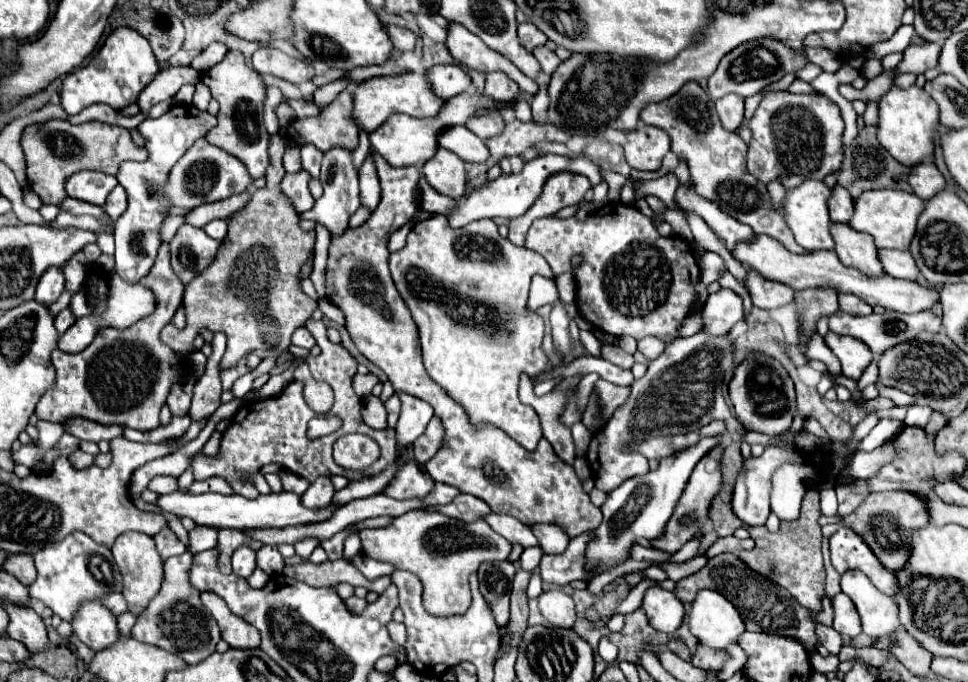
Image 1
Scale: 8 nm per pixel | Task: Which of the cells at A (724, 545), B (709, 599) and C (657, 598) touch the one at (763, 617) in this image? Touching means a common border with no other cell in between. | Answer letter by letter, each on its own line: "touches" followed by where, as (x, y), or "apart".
A: touches (723, 553)
B: touches (727, 599)
C: touches (678, 597)

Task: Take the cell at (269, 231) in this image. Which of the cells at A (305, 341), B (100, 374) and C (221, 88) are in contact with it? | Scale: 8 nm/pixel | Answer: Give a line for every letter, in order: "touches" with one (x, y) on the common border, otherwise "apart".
A: touches (293, 332)
B: touches (163, 342)
C: touches (267, 155)

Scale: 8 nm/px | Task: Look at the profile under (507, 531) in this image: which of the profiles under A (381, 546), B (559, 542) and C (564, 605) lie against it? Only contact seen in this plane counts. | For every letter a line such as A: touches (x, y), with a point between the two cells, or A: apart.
A: touches (496, 531)
B: touches (535, 536)
C: apart

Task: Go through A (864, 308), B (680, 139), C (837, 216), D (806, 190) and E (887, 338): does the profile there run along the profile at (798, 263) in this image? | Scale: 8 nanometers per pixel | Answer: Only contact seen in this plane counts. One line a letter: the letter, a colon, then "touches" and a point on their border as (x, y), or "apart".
A: touches (857, 296)
B: touches (783, 244)
C: apart
D: touches (822, 249)
E: touches (908, 313)

